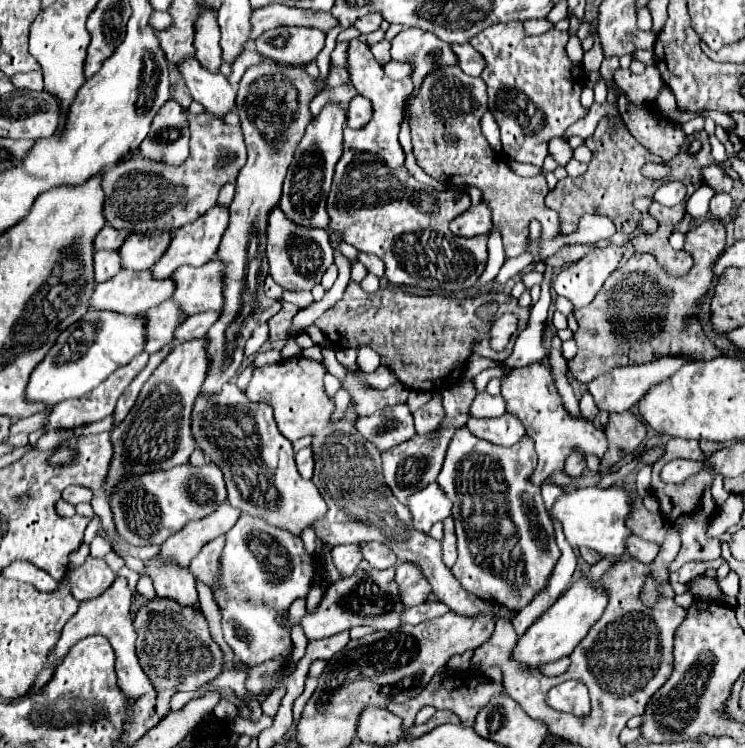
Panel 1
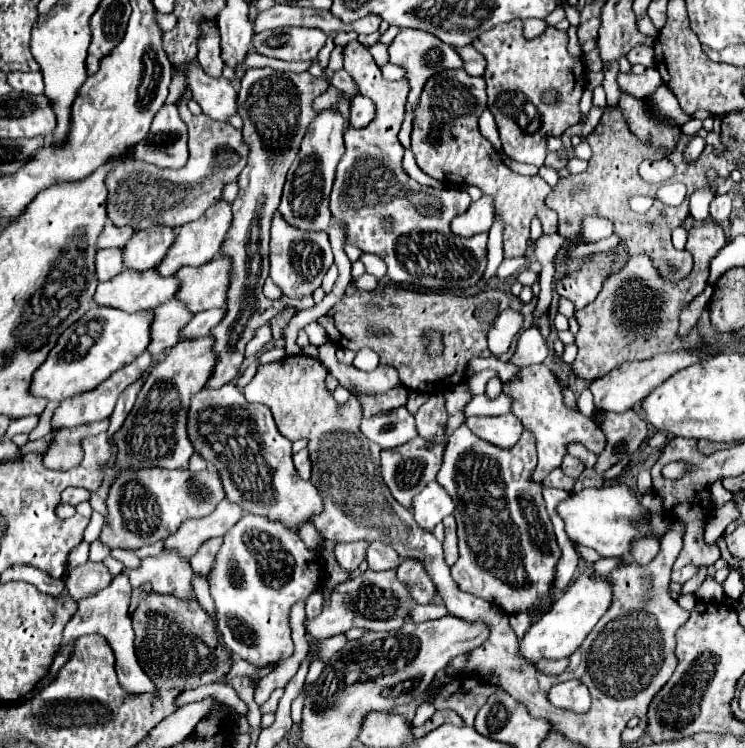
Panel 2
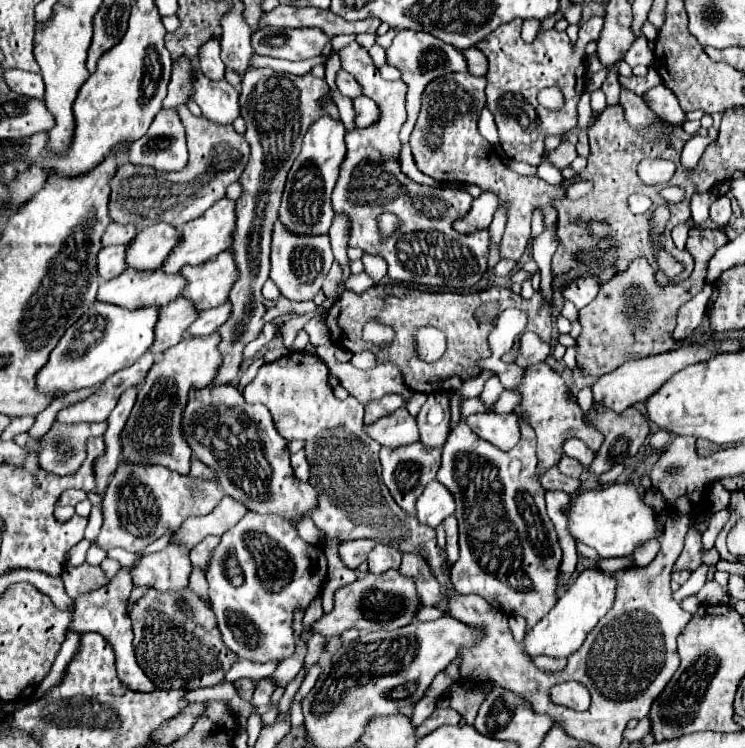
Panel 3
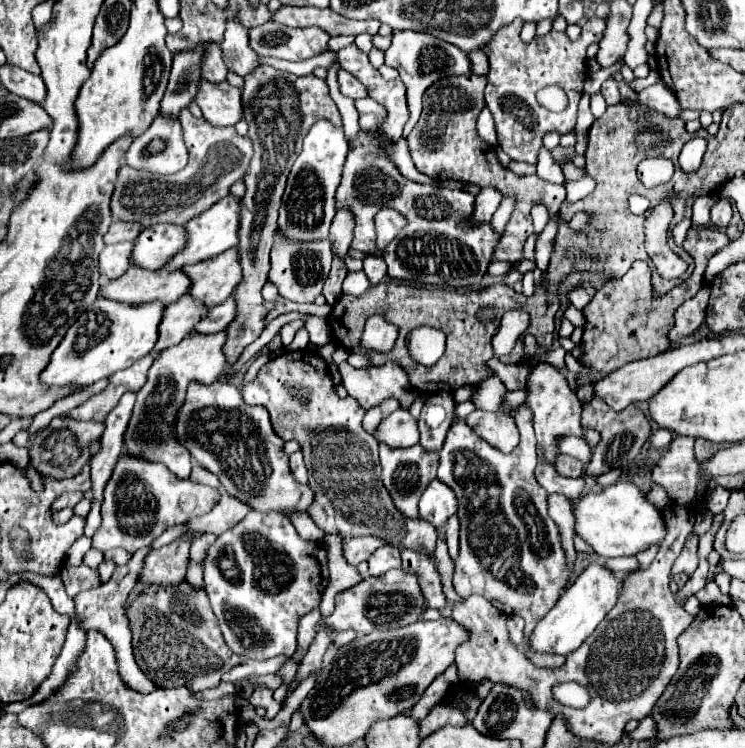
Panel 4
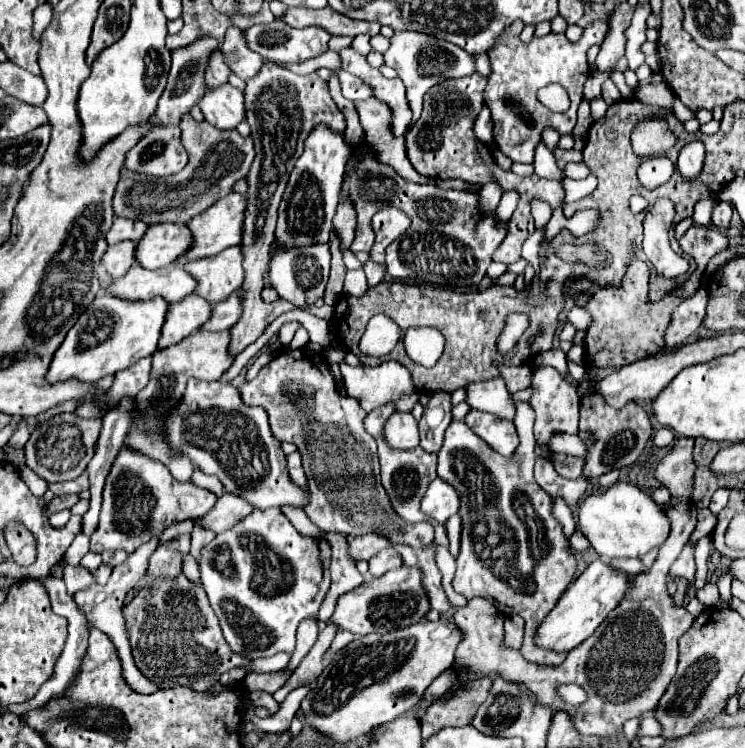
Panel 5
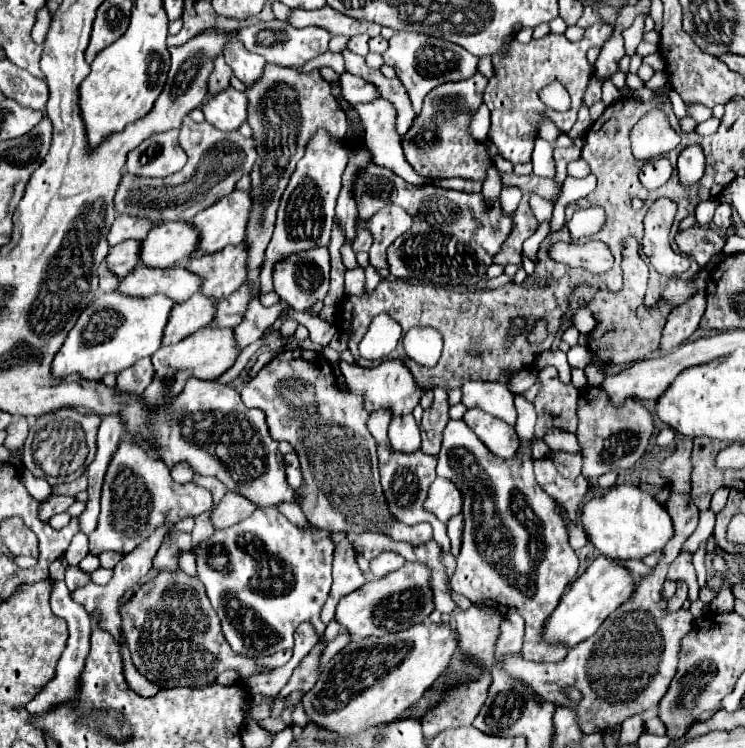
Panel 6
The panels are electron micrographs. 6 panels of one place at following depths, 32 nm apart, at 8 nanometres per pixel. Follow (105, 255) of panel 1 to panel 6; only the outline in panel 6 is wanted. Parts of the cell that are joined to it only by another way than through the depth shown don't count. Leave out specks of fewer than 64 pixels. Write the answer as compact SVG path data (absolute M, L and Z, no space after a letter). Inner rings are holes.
M126 240L120 242L118 246L114 246L110 250L110 254L106 256L108 268L114 270L114 274L118 274L120 278L124 278L126 274L130 274L136 264L140 262L140 240Z

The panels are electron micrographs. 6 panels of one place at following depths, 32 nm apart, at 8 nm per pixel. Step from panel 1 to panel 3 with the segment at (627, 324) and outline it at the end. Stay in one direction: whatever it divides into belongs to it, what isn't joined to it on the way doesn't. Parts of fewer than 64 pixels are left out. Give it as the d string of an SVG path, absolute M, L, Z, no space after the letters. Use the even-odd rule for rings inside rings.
M692 226L688 232L685 249L692 255L696 266L688 280L676 286L658 288L658 284L654 282L652 266L648 266L646 260L634 260L624 274L616 274L606 284L602 284L598 296L580 310L582 334L576 342L578 346L576 362L584 370L584 374L602 376L616 370L628 360L648 358L678 348L678 342L670 338L676 324L676 312L684 302L688 302L702 290L708 260L726 242L728 238L720 228L712 230L712 228Z

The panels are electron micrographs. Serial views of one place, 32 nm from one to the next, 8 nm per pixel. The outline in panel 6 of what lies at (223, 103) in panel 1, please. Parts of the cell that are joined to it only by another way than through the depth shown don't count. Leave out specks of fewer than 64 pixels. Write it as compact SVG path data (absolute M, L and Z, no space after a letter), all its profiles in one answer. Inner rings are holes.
M230 86L230 90L206 98L202 112L212 126L222 132L232 132L248 120L248 98L244 92L238 92Z

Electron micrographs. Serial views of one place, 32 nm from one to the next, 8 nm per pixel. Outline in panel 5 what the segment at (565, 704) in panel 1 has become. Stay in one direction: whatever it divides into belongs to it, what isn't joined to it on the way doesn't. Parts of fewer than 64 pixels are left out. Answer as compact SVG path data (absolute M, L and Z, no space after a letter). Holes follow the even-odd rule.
M566 684L566 686L558 688L558 694L562 696L564 702L568 702L568 704L572 704L572 706L580 706L580 704L586 700L584 690L582 690L580 686L576 686L576 684Z

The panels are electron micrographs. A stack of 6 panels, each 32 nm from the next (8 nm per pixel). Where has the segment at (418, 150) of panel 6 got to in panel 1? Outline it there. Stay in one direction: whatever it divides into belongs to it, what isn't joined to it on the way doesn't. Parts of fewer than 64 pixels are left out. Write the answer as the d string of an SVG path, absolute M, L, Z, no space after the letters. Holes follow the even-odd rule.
M444 66L424 78L418 96L414 102L408 100L406 108L410 108L410 132L418 166L444 184L476 186L482 190L492 208L492 222L500 226L506 258L526 252L528 224L532 218L542 224L542 238L560 234L558 214L544 204L550 190L542 174L534 178L518 176L482 136L480 118L488 110L486 84L482 78L472 78L458 66Z

